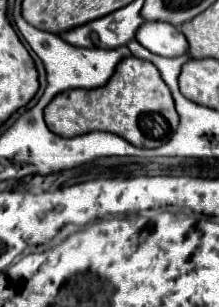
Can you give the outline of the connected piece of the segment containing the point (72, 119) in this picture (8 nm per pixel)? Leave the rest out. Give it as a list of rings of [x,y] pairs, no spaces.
[[[124,57],[118,65],[114,75],[110,77],[110,81],[104,87],[98,89],[74,89],[74,91],[64,91],[60,95],[56,95],[44,109],[44,119],[46,125],[60,137],[76,137],[82,133],[90,133],[90,131],[108,131],[114,135],[124,137],[126,141],[130,141],[136,147],[160,147],[164,145],[174,129],[178,127],[178,113],[174,109],[174,99],[172,93],[168,89],[168,85],[162,81],[158,69],[144,59],[136,59],[136,57]]]

